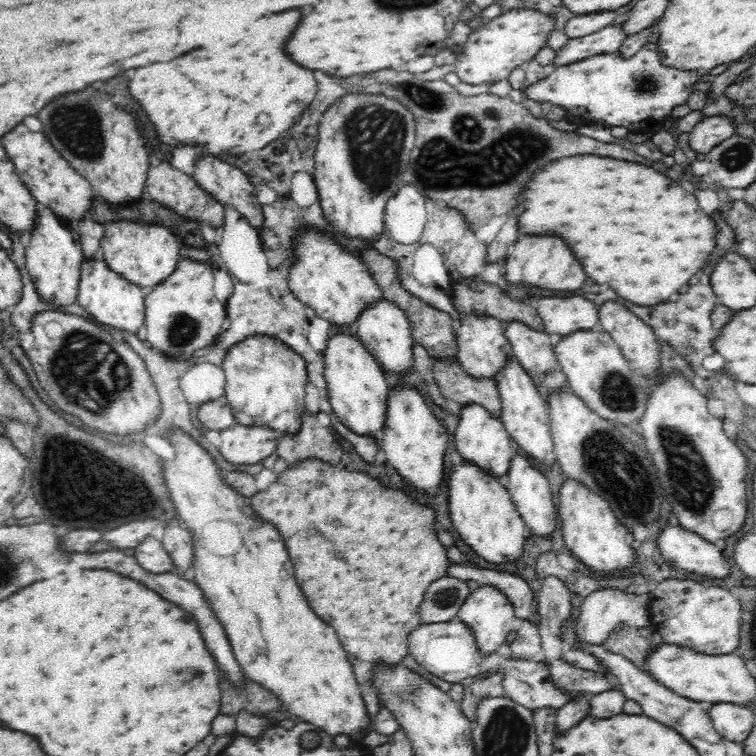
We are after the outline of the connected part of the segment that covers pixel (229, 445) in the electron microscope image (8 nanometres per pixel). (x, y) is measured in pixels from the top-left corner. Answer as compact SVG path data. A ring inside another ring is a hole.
M240 422L221 430L220 452L228 461L232 461L232 466L260 463L276 450L281 434L266 424Z

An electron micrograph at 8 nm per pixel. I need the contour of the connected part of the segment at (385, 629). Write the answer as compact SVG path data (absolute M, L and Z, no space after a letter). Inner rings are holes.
M317 456L288 464L275 483L253 494L251 499L256 512L278 524L284 532L296 564L298 582L312 608L340 634L358 678L367 719L364 727L348 736L352 741L361 741L374 732L376 718L384 707L372 686L371 664L376 659L395 663L408 654L408 636L423 623L419 608L428 584L450 575L453 562L448 558L448 548L440 542L440 532L436 528L438 512L428 502L420 502L420 498L406 488L384 484L370 472L334 466Z

